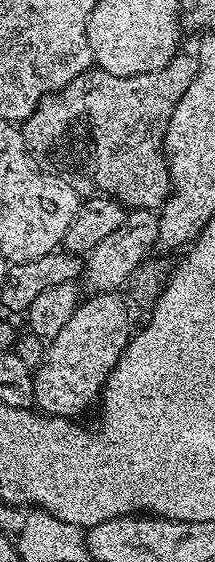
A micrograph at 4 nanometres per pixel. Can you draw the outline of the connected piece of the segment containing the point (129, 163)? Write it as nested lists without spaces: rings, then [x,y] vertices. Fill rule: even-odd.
[[[176,53],[175,57],[169,60],[169,64],[165,64],[163,68],[157,68],[153,72],[145,72],[144,74],[113,76],[108,70],[92,68],[87,73],[74,78],[69,84],[65,84],[65,88],[56,90],[55,93],[42,98],[38,108],[21,124],[27,153],[31,155],[35,165],[40,170],[60,178],[65,184],[69,184],[80,196],[114,196],[125,208],[158,211],[173,192],[171,177],[167,171],[167,159],[163,152],[163,137],[167,131],[169,120],[173,116],[173,108],[177,108],[181,96],[185,96],[185,88],[189,88],[189,84],[193,84],[193,76],[197,76],[199,71],[198,57],[194,53],[183,53]]]

